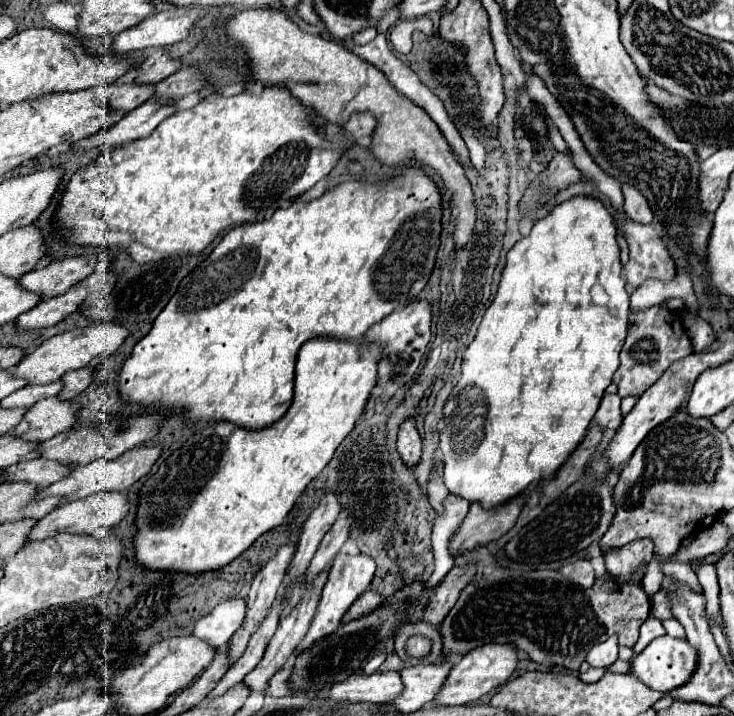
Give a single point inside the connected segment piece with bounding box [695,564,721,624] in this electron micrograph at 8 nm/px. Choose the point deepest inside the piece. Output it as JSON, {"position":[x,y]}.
{"position":[707,576]}

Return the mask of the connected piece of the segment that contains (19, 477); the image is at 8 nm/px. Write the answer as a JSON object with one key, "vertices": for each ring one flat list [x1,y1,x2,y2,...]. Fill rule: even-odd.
{"vertices":[[35,458,27,462,17,462,11,468,5,468,3,476,7,482,31,482,31,484,37,484,39,488,47,488,59,478,63,478,63,474,67,474,67,470,71,468,73,466,63,466,63,462]]}

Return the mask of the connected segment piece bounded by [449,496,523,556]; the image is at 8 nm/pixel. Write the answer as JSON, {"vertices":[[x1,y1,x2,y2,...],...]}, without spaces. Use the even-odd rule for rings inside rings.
{"vertices":[[523,496,493,510,483,510,479,504,471,504,469,514,449,540,449,550,453,552,453,556,465,554,475,546,487,546,489,542,499,540,515,526,521,506]]}

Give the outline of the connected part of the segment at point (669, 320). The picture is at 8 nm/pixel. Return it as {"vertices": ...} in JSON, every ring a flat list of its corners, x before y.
{"vertices":[[665,302,655,304,647,310,635,314,629,310,629,330,627,340,621,350,621,366,617,368,613,382,619,388,619,396,641,396,651,384,659,380,659,376,677,360,689,356,693,352,693,344,687,332,681,326,681,318,673,312]]}

